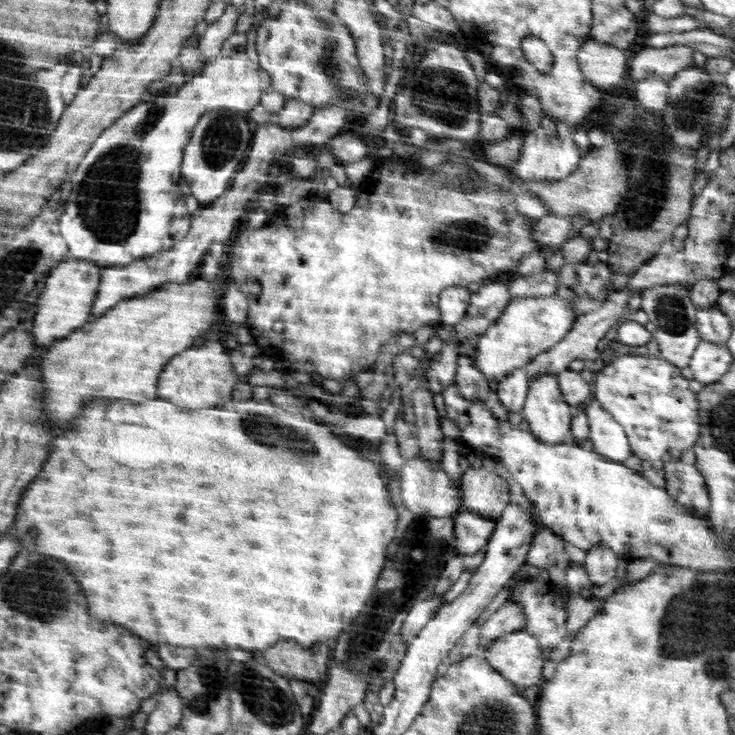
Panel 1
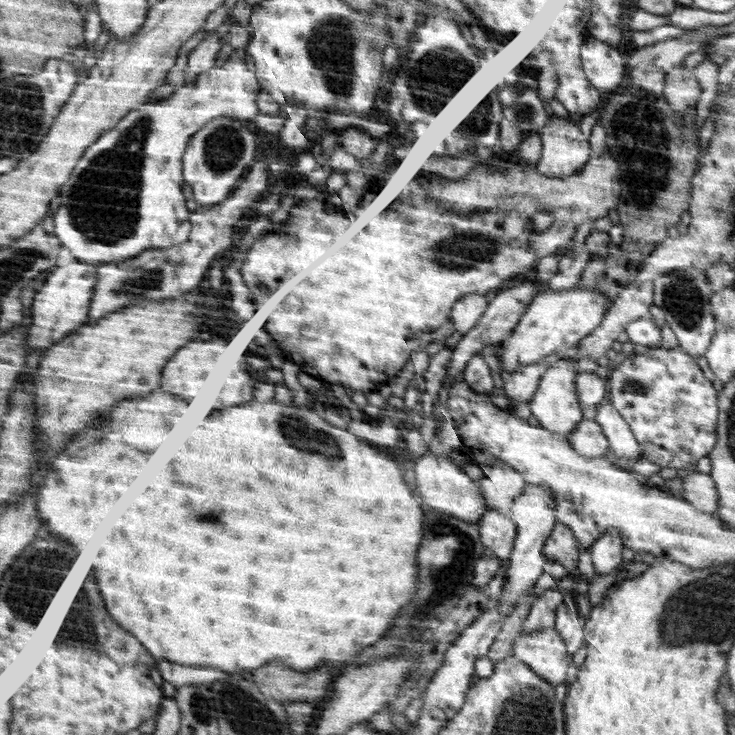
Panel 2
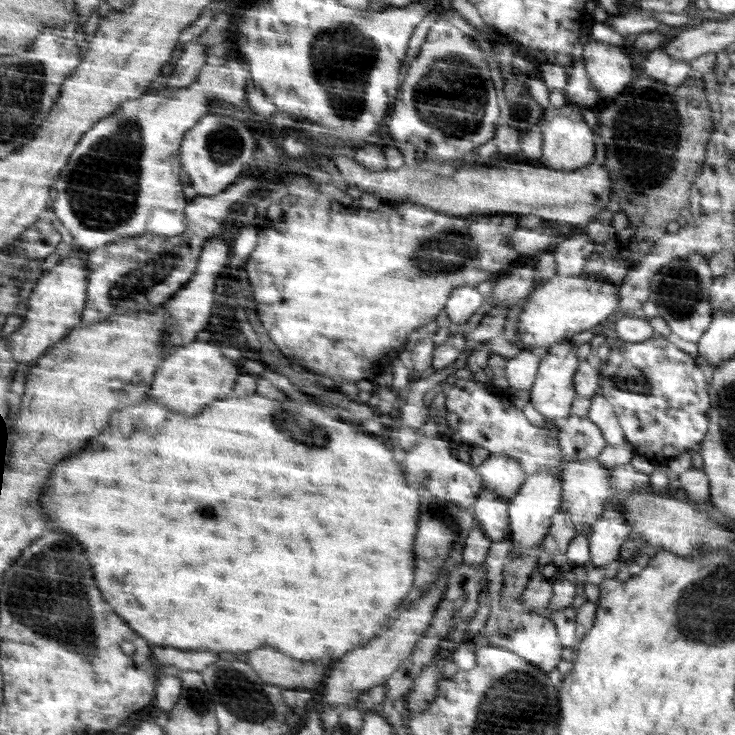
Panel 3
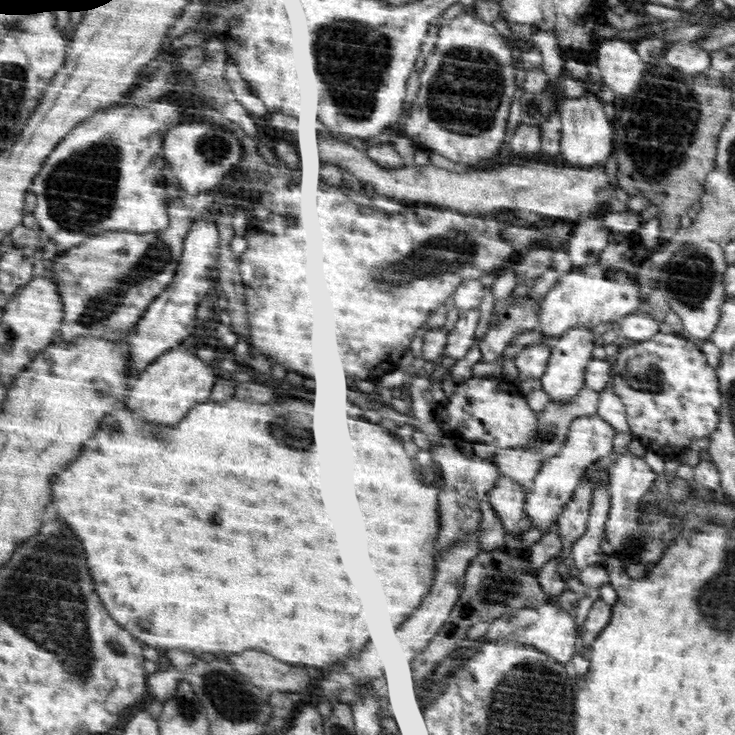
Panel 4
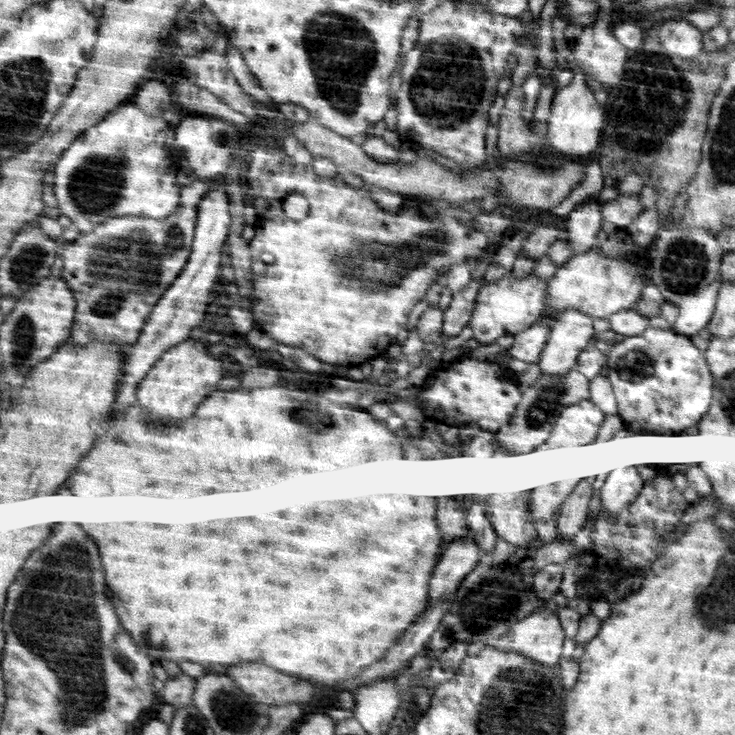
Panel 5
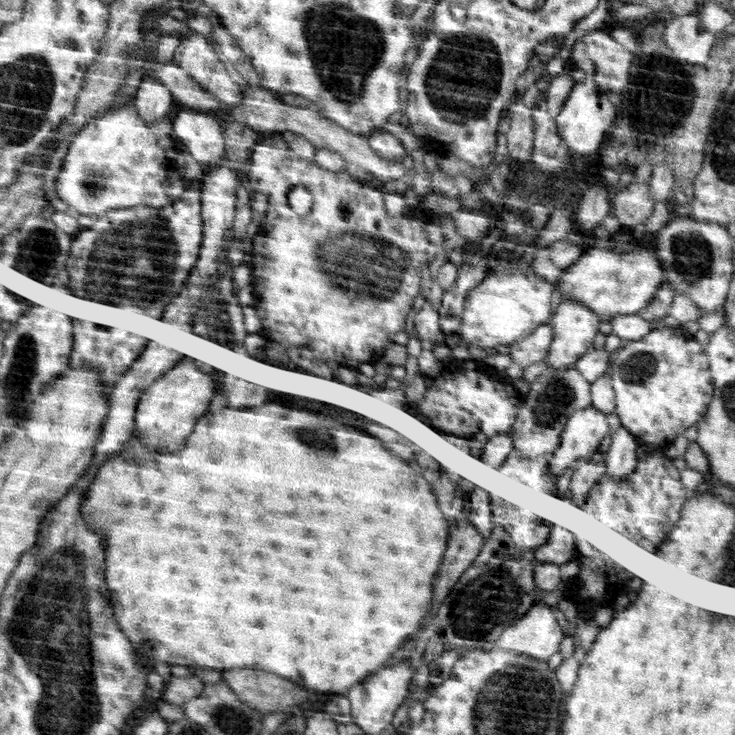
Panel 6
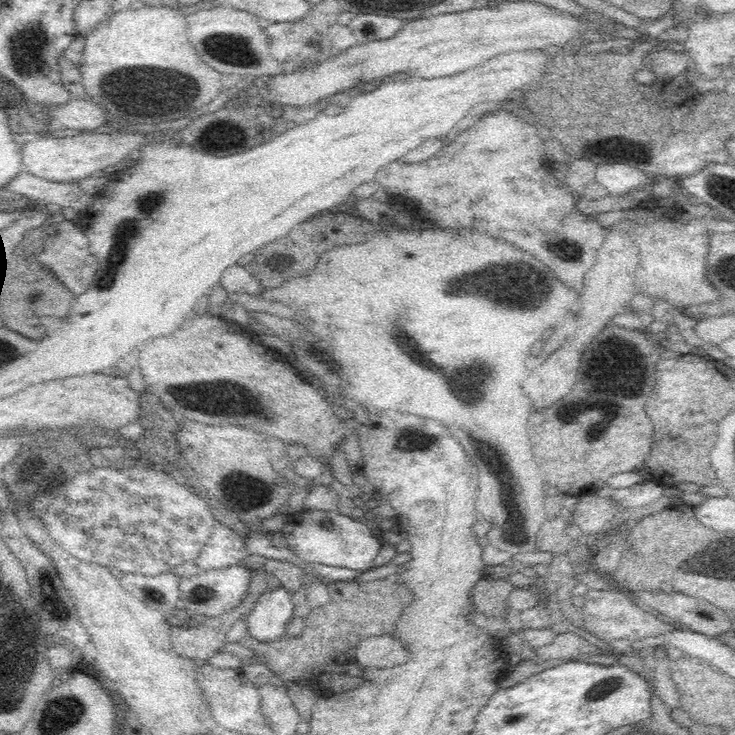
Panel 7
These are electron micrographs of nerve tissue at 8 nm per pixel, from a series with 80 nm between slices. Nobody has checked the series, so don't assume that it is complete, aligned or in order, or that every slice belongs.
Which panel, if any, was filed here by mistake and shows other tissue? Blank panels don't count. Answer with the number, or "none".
7

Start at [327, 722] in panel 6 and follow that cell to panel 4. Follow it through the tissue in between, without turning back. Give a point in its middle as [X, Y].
[306, 730]

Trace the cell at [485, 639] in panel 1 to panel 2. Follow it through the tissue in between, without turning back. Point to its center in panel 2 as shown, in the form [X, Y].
[542, 615]

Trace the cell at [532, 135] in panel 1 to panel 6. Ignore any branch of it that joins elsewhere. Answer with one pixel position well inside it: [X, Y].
[583, 120]

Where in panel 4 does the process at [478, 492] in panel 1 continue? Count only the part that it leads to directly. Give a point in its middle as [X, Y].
[553, 426]

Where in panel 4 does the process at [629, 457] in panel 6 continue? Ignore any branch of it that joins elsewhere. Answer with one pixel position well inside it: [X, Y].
[630, 478]

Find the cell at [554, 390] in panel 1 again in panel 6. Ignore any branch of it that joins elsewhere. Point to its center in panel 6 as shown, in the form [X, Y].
[575, 327]

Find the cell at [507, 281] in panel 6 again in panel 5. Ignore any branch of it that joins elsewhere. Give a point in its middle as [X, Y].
[505, 307]

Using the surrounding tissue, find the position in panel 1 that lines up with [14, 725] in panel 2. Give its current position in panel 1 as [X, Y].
[3, 707]

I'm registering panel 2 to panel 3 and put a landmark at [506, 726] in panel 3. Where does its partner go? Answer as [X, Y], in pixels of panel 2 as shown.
[520, 732]

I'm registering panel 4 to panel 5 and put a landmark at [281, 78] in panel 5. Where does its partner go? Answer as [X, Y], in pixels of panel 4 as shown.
[275, 86]

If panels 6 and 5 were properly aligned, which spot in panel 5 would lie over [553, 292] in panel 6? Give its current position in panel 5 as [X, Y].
[556, 288]

